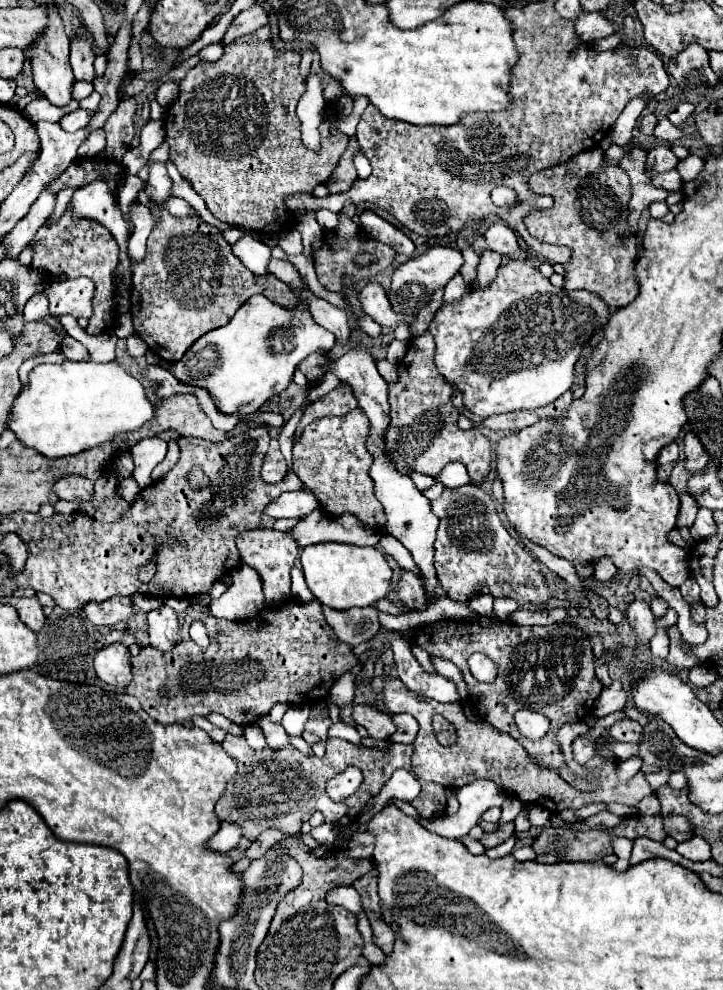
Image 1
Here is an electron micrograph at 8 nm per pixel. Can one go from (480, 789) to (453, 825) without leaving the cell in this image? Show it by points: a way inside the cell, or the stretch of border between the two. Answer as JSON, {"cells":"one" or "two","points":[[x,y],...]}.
{"cells":"one","points":[[472,808]]}

